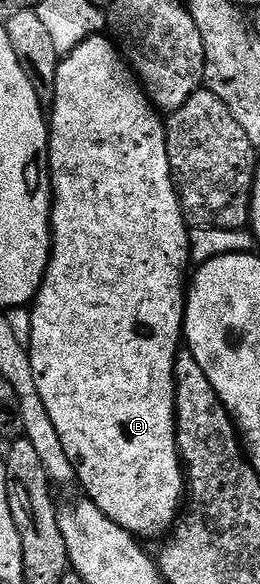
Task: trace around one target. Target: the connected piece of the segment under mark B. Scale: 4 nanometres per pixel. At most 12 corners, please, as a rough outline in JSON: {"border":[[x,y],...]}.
{"border":[[108,35],[57,66],[35,387],[76,483],[153,540],[189,225]]}

